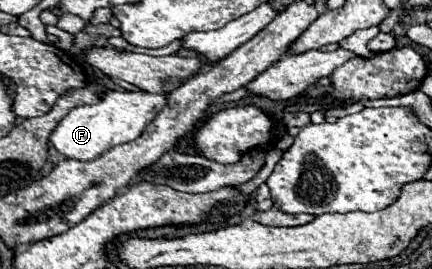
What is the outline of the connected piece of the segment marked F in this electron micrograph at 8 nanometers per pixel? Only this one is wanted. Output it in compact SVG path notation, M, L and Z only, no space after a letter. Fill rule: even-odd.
M122 89L108 91L98 99L98 103L72 109L50 135L50 143L70 159L80 159L80 161L96 159L114 145L134 141L166 103L168 103L168 93L122 91Z

